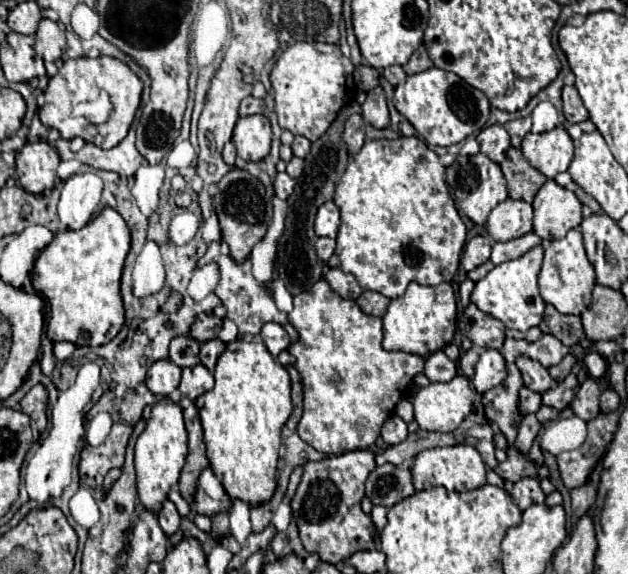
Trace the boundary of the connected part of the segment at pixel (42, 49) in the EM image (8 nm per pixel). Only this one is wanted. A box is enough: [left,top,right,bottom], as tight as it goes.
[34,19,66,61]

